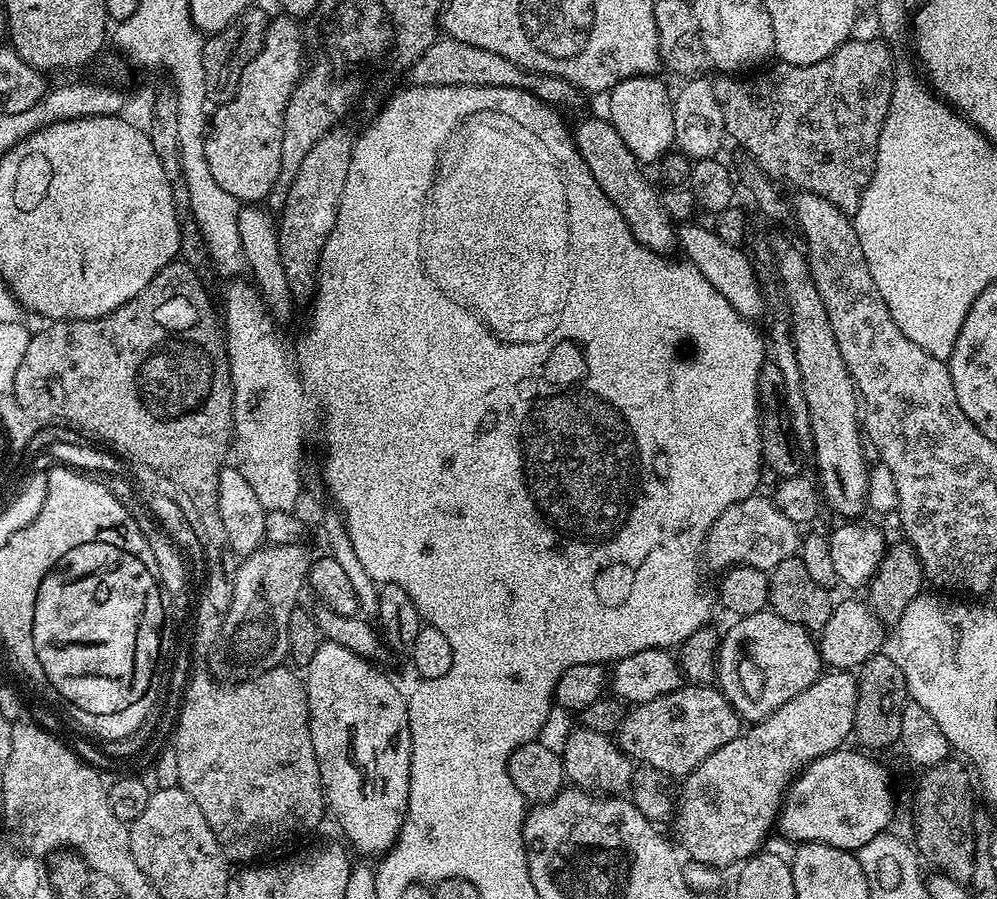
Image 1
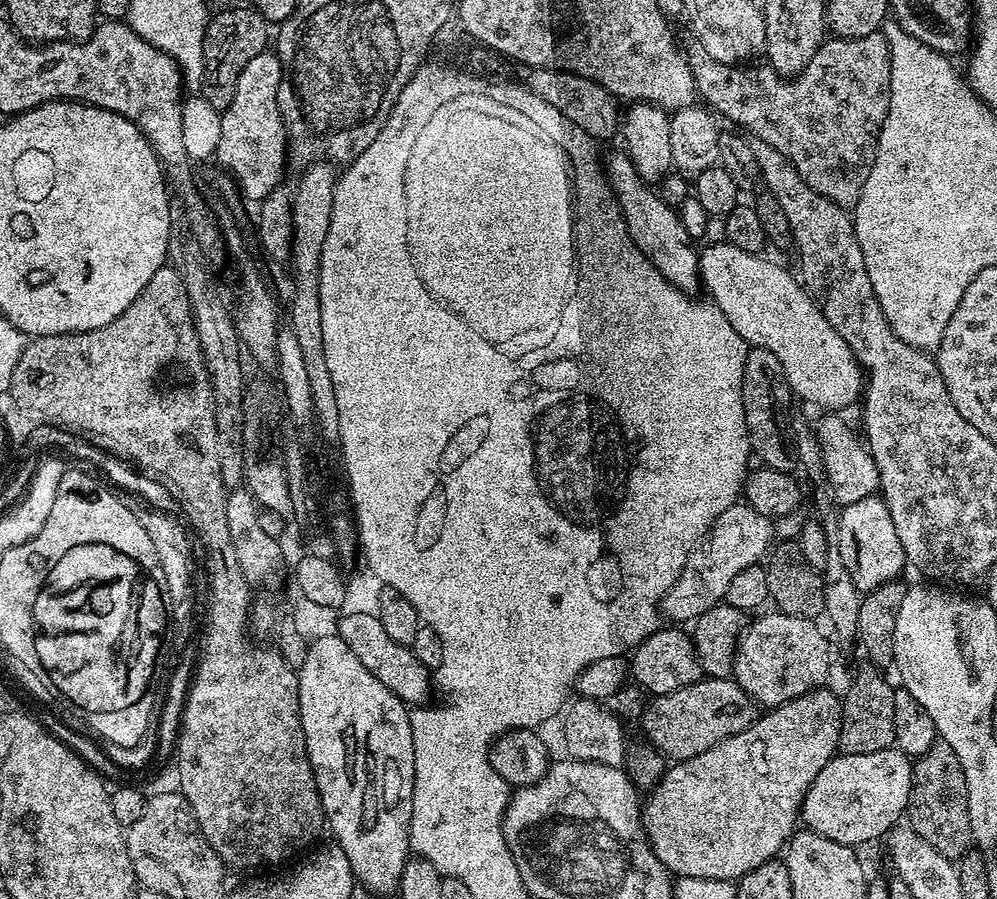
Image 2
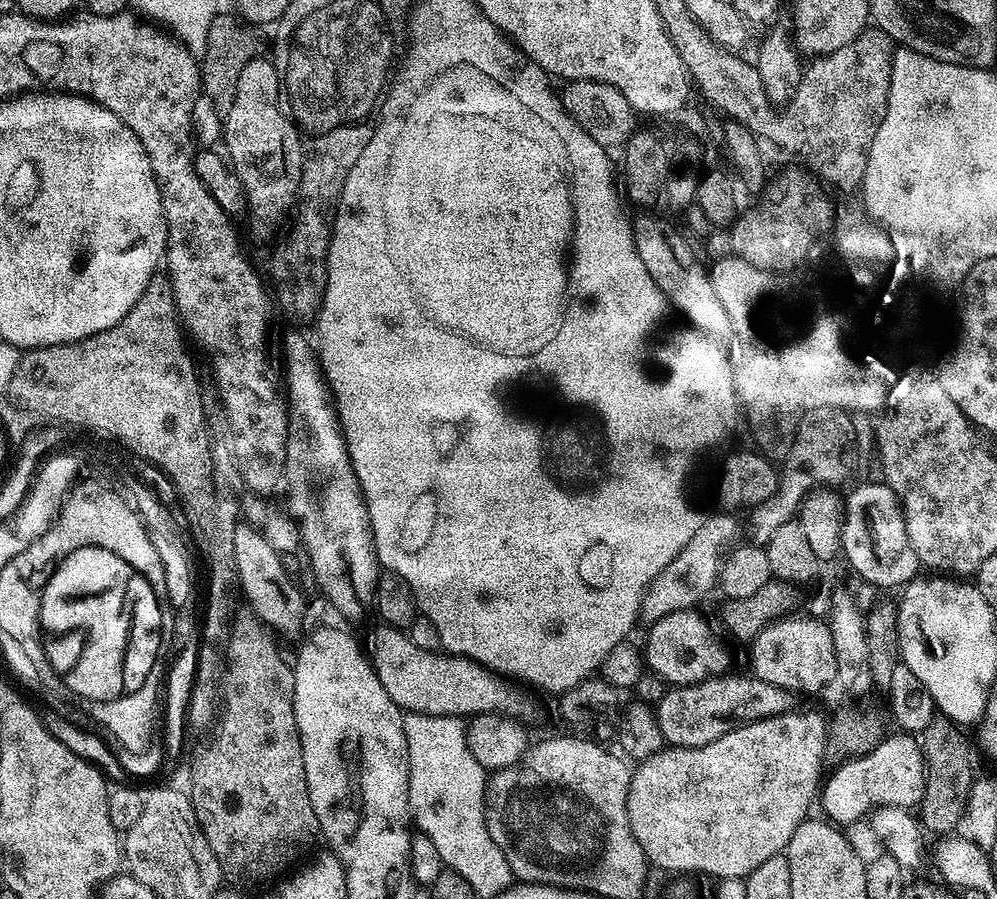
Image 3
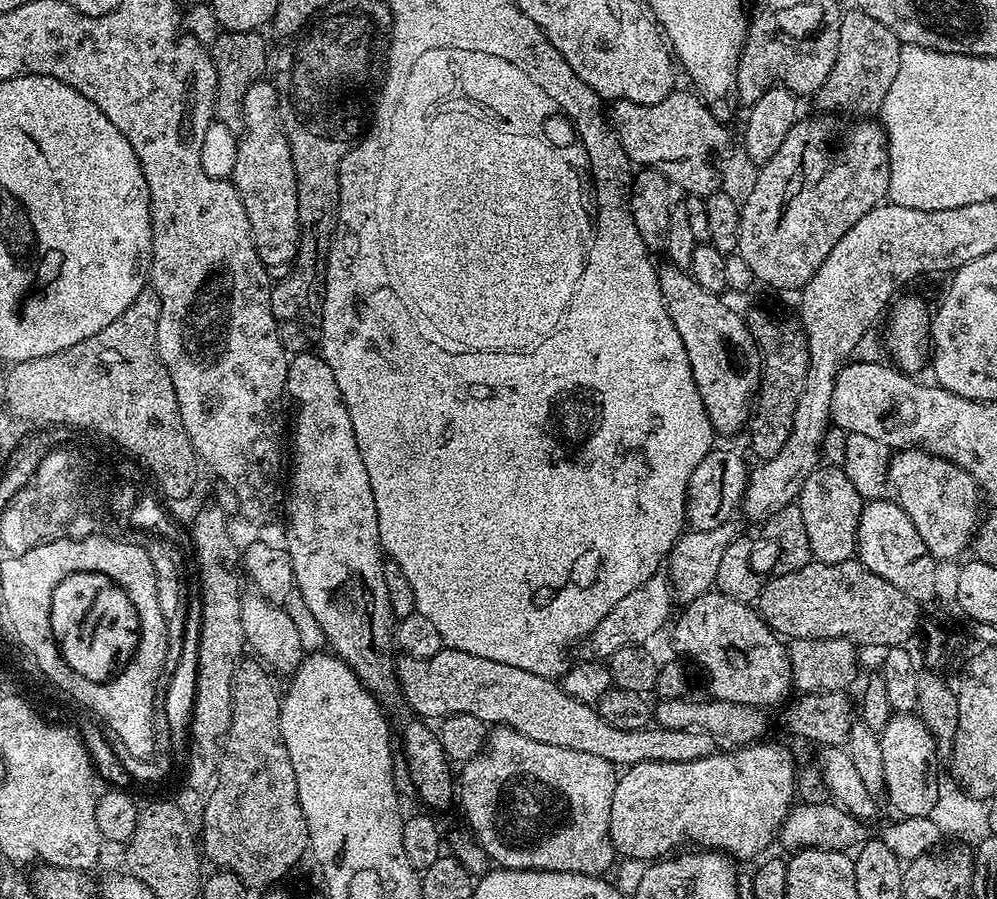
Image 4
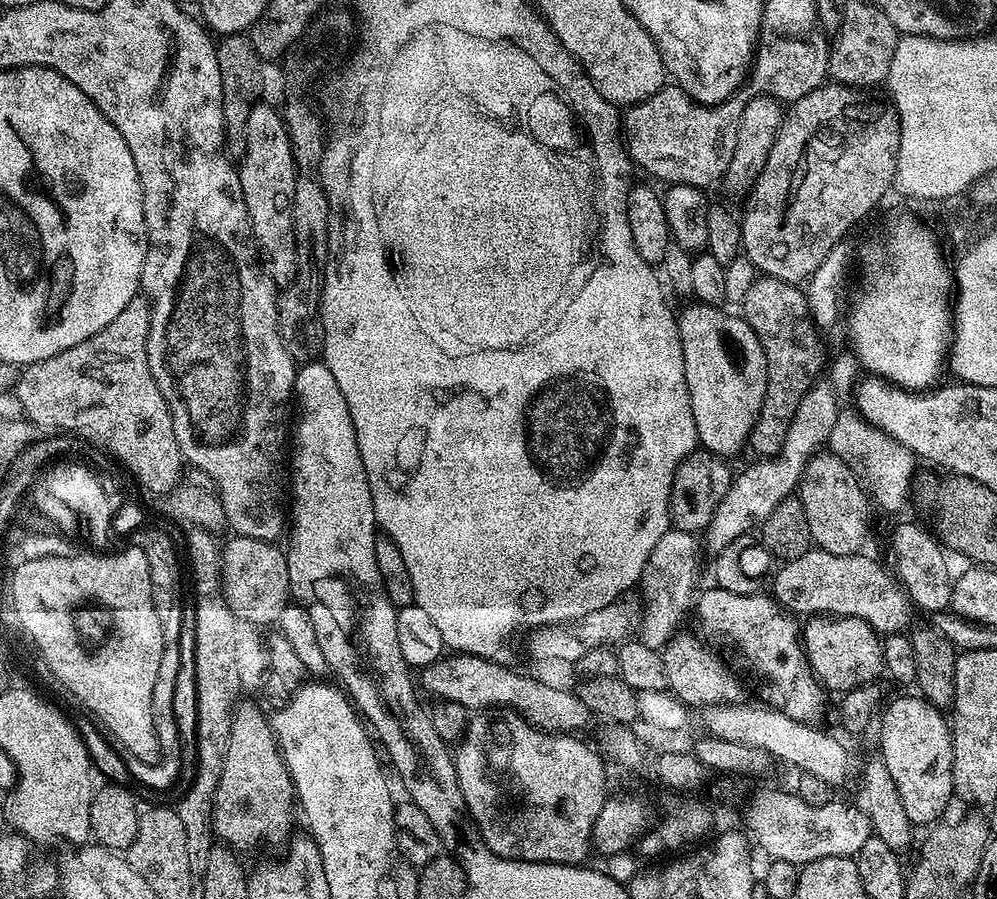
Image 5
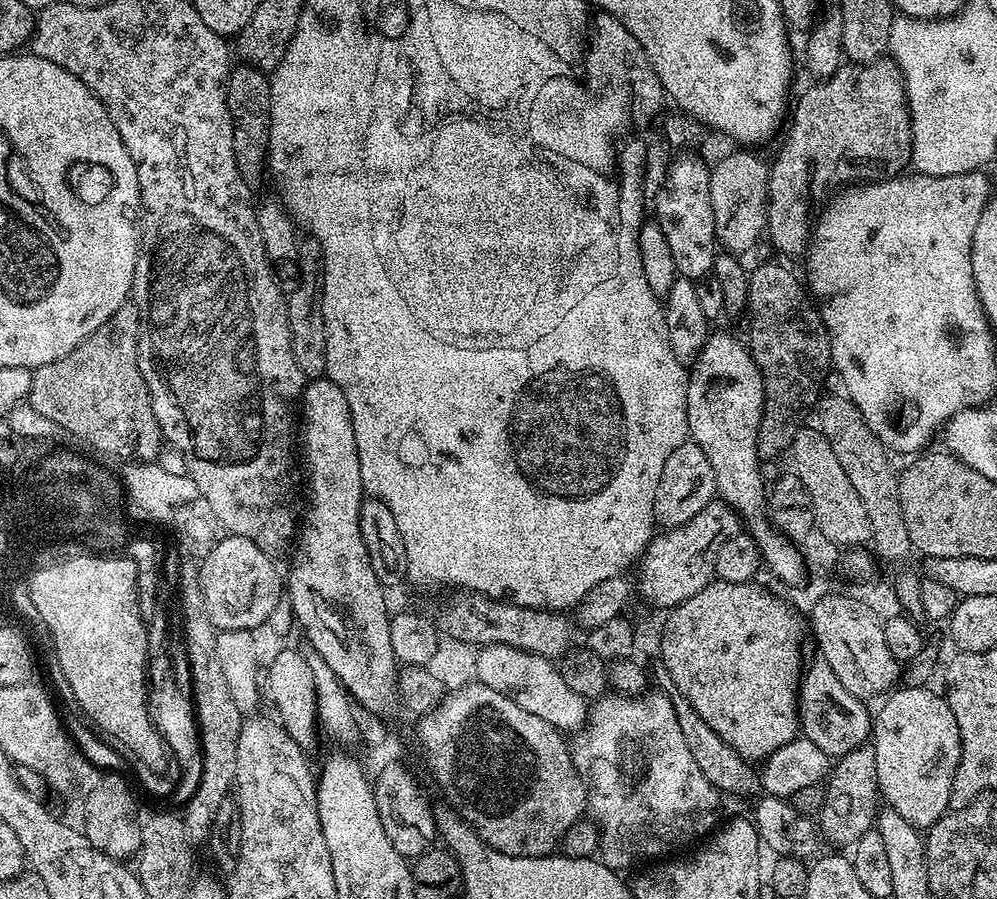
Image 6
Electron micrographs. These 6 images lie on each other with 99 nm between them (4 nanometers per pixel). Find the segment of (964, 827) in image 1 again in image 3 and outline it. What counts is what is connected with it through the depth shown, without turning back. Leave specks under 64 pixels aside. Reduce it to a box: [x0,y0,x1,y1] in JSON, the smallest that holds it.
[918,715,974,834]

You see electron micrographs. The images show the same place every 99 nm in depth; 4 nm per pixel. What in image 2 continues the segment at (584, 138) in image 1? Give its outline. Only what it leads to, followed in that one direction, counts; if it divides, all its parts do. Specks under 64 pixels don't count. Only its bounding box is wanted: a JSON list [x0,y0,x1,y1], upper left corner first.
[602,150,701,293]

